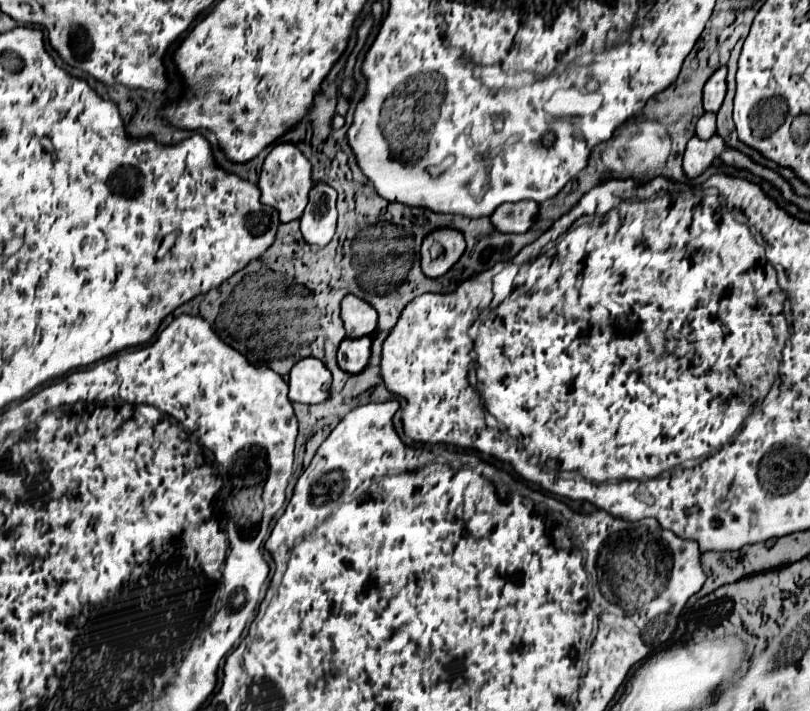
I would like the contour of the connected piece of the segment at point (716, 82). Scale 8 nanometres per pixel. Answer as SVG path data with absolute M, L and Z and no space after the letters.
M719 67L709 81L705 83L703 89L703 107L705 111L713 111L717 113L723 99L725 99L725 77L727 77L727 67Z

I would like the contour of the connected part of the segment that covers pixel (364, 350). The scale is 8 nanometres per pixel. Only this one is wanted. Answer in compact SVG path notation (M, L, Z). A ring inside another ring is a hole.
M345 337L339 345L337 351L337 361L341 369L347 373L359 373L371 355L371 337L361 337L361 339L349 339Z

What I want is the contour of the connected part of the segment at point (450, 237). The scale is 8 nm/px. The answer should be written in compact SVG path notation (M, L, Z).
M437 227L421 245L421 269L427 277L441 277L465 251L465 237L453 227Z

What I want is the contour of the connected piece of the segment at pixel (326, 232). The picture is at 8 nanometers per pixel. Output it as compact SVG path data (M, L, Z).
M317 181L309 193L309 203L301 217L301 233L309 245L325 247L335 233L337 191L325 181Z

